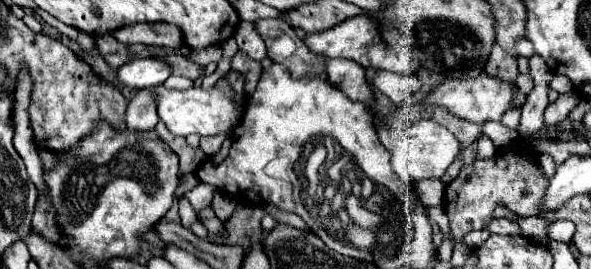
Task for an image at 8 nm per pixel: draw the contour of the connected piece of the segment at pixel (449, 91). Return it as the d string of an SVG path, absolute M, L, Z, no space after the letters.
M480 73L476 79L446 79L432 93L428 93L424 101L428 105L438 105L448 109L454 117L460 117L472 123L486 123L486 121L498 121L504 115L504 111L510 109L514 91L516 87L512 83Z

